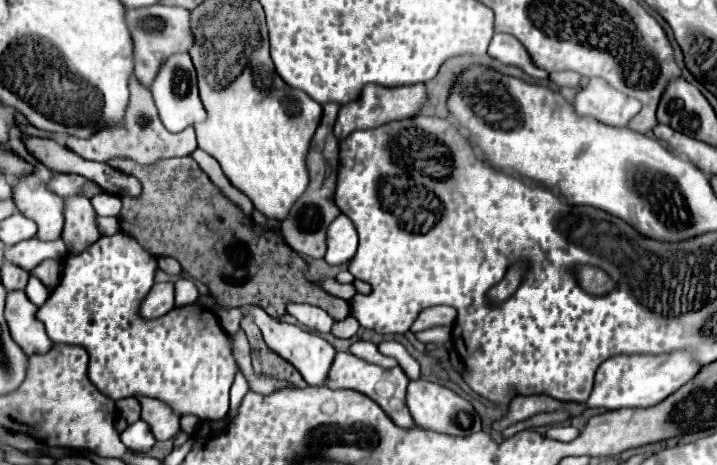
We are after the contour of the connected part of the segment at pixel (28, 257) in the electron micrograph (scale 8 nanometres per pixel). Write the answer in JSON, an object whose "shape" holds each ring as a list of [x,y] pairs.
{"shape":[[[30,238],[24,242],[18,242],[8,250],[7,257],[14,264],[22,266],[24,270],[32,270],[36,264],[54,258],[60,260],[66,256],[66,244],[62,240],[52,240],[52,242],[40,242],[38,238]]]}

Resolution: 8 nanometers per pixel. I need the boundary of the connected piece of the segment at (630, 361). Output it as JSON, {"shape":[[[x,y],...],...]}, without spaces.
{"shape":[[[670,352],[658,356],[612,356],[598,368],[594,390],[586,400],[586,406],[606,410],[650,408],[684,386],[696,376],[698,370],[700,364],[696,364],[688,352]]]}

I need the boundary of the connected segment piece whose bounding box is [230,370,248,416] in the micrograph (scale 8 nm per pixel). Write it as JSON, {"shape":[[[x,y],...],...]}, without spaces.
{"shape":[[[238,370],[234,384],[232,384],[232,392],[230,392],[230,416],[236,412],[236,406],[240,406],[240,400],[244,398],[244,394],[248,392],[248,382],[242,376],[242,372]]]}

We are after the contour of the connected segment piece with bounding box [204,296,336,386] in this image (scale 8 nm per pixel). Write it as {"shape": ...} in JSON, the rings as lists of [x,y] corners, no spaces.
{"shape":[[[204,296],[206,304],[212,306],[220,318],[220,324],[222,328],[228,332],[228,334],[234,334],[238,330],[238,316],[252,316],[254,318],[254,324],[260,328],[266,344],[270,350],[274,350],[276,354],[280,354],[284,360],[288,360],[300,374],[302,378],[310,384],[310,386],[324,386],[326,380],[328,380],[328,370],[334,362],[334,356],[336,356],[336,350],[324,340],[320,338],[318,334],[310,334],[310,332],[304,332],[300,330],[298,326],[292,326],[292,324],[286,324],[286,322],[280,322],[280,320],[274,320],[270,318],[260,306],[242,306],[242,308],[230,308],[230,310],[224,310],[216,304],[216,300],[212,296]]]}

